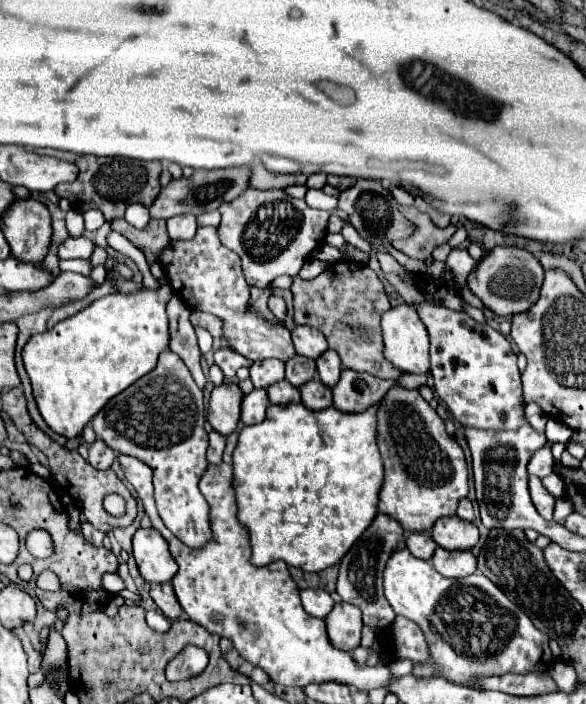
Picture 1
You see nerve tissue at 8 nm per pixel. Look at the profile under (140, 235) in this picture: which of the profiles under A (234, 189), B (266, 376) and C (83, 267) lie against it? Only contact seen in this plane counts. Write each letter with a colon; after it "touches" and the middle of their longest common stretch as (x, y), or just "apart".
A: touches (158, 218)
B: apart
C: apart

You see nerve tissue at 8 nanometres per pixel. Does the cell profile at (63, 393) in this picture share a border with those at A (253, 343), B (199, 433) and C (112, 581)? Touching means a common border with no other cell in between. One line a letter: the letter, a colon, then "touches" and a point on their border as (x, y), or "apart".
A: touches (171, 287)
B: touches (130, 385)
C: apart

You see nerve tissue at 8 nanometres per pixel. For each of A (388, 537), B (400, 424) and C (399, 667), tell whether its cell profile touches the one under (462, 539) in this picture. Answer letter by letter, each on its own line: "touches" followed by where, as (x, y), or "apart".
A: apart
B: touches (439, 518)
C: apart

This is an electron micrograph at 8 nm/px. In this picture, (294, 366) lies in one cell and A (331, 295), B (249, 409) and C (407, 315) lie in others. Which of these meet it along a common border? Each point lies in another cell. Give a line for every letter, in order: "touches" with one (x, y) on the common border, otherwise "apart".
A: apart
B: apart
C: apart

